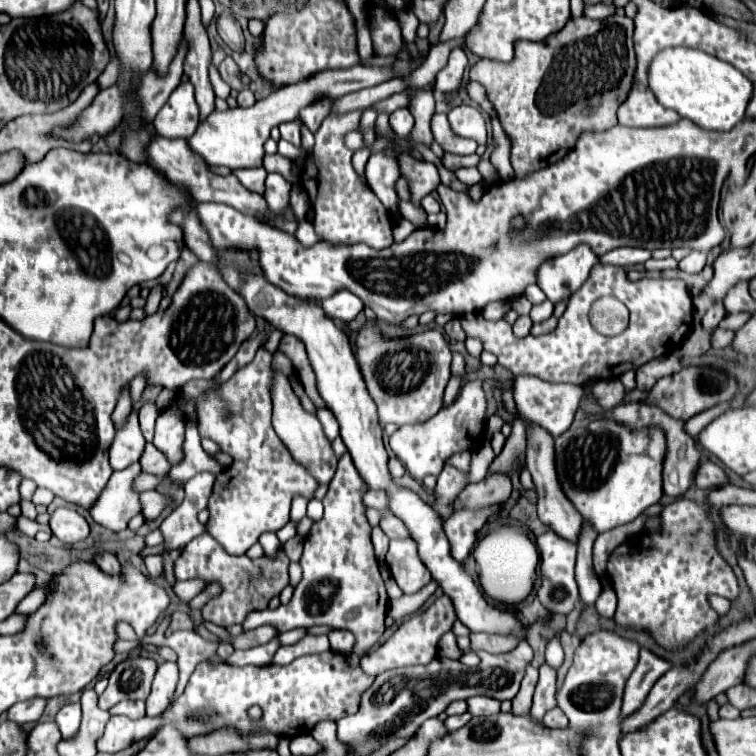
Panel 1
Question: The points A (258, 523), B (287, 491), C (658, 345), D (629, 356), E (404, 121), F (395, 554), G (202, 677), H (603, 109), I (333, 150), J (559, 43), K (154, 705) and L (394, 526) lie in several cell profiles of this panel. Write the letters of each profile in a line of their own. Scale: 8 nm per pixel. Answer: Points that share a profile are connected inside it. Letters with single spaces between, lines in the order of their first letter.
A B
C D
E
F
G
H J
I
K
L

